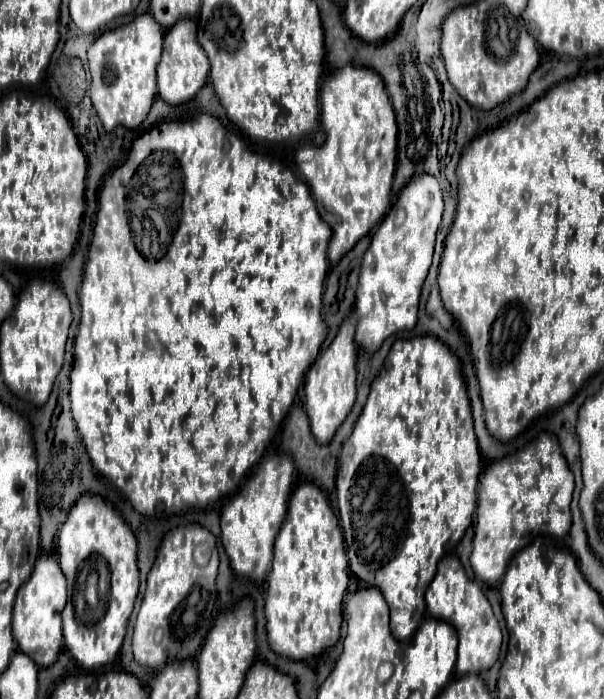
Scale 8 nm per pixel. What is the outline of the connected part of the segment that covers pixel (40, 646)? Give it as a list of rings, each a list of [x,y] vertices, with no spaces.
[[[42,551],[38,557],[38,565],[34,565],[34,573],[30,581],[22,585],[18,597],[14,601],[14,639],[18,649],[32,657],[32,661],[40,667],[48,667],[56,661],[62,649],[62,611],[66,605],[66,577],[58,565],[58,557],[54,551]]]

